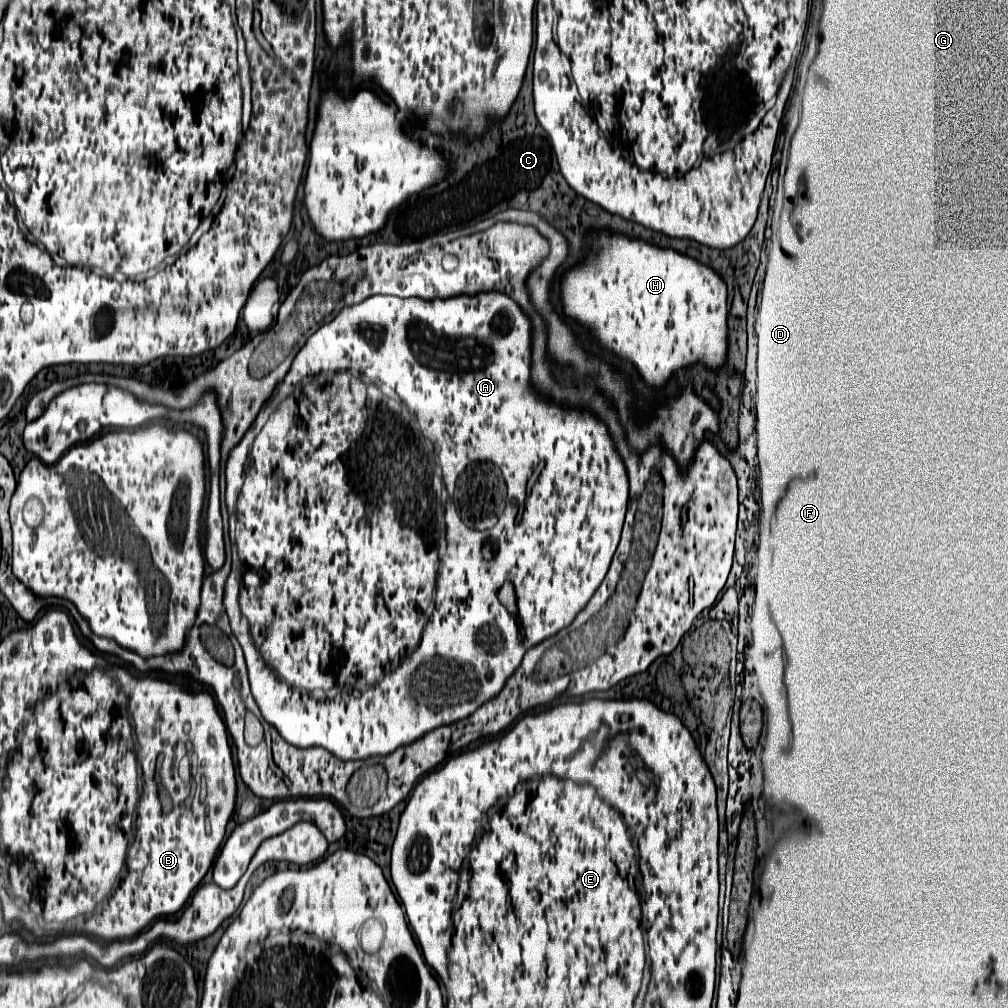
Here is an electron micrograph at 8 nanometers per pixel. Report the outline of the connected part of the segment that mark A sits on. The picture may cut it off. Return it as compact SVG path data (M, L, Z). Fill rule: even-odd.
M480 292L476 296L454 296L454 298L436 298L436 300L422 300L422 298L396 298L396 296L370 296L368 300L360 302L360 304L354 304L354 306L344 306L336 318L328 324L322 324L312 336L308 336L304 348L300 348L300 352L296 354L294 362L292 362L292 368L288 370L288 374L284 376L284 380L276 386L276 392L272 394L272 397L262 407L255 422L245 433L244 438L240 444L236 444L236 448L232 448L230 456L226 464L226 493L225 501L230 517L238 518L236 520L236 526L229 526L229 534L231 539L236 539L236 548L233 548L232 554L232 568L226 584L224 584L224 608L226 608L226 614L230 618L230 624L232 624L232 634L238 636L238 642L244 650L244 656L246 656L246 666L248 666L248 678L250 678L250 688L252 688L252 696L264 716L264 720L274 726L278 730L278 734L292 746L296 748L312 748L312 746L322 746L326 748L328 752L332 752L336 758L340 760L362 760L362 758L370 758L370 756L388 756L392 754L396 748L404 746L404 744L412 744L416 740L420 740L420 736L428 734L432 728L440 728L442 724L454 724L456 720L464 720L464 716L472 716L472 712L476 712L476 708L480 708L482 704L486 704L488 700L492 700L492 696L500 694L500 688L504 688L504 684L508 682L508 676L512 676L512 672L516 672L516 668L520 666L520 660L524 658L524 652L528 652L528 648L534 648L536 644L540 644L542 640L558 634L562 628L570 626L572 620L576 618L576 614L590 602L590 598L594 596L594 592L598 590L598 586L602 584L608 568L610 568L610 562L612 562L612 556L616 552L616 546L618 546L618 540L620 540L620 532L622 532L622 524L624 524L624 514L626 514L626 504L628 504L628 476L626 476L626 468L620 460L620 456L616 454L614 446L612 446L612 438L606 430L606 426L596 420L594 416L586 414L586 412L578 412L578 410L564 410L552 402L544 402L528 384L530 380L530 322L528 318L522 314L522 310L518 308L518 304L508 298L506 294L500 294L500 292ZM544 462L544 472L540 472L536 484L532 486L530 494L528 494L528 482L532 478L532 474L536 472L538 464ZM444 484L446 484L446 490L450 494L450 500L452 504L446 506L446 520L444 520L444 498L442 498L442 492L444 492ZM446 524L448 524L448 550L446 550L446 556L438 558L438 552L440 548L444 548L446 544ZM506 580L512 580L514 586L516 586L516 594L518 594L518 618L524 626L524 636L518 636L518 626L516 626L516 620L510 618L508 610L500 604L498 600L498 590L502 588L502 584ZM432 596L434 596L434 614L432 618L426 616L426 610L430 608L432 604Z

